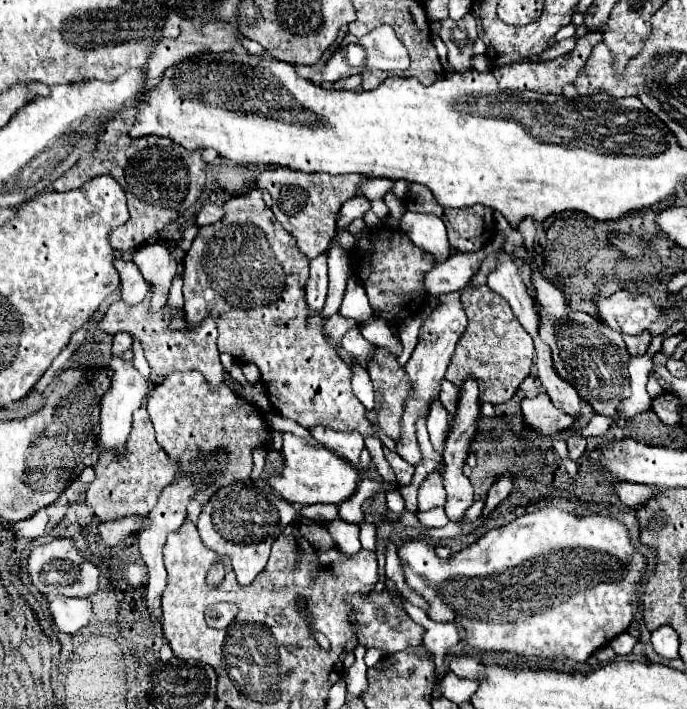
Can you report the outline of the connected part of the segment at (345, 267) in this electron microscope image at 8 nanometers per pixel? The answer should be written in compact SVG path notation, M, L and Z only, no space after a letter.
M334 246L328 254L328 296L326 296L326 304L322 308L322 316L334 316L340 310L342 304L342 296L346 290L346 282L352 276L352 268L350 268L350 258L348 254Z

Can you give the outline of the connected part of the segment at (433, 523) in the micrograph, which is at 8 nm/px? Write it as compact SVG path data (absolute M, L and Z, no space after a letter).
M434 508L434 510L428 510L428 512L420 512L418 518L428 528L442 528L442 526L448 524L448 518L446 518L446 514L444 514L442 508Z

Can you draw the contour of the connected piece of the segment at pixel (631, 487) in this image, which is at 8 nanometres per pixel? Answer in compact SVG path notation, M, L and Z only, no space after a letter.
M620 482L614 488L614 494L618 496L618 500L630 508L644 504L648 498L652 498L656 494L656 488L652 486L644 486L644 484L632 484L632 482Z

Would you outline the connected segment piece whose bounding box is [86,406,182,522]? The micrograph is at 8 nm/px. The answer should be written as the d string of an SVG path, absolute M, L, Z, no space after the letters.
M144 406L134 412L132 434L128 438L126 448L128 450L120 460L106 454L106 456L100 456L100 460L94 464L96 478L92 480L92 484L86 492L86 500L102 522L120 520L120 518L126 518L132 514L146 516L156 506L160 492L168 484L172 484L172 480L176 480L176 476L182 474L182 468L170 456L166 456L166 452L156 442L154 428L152 428L150 416Z

